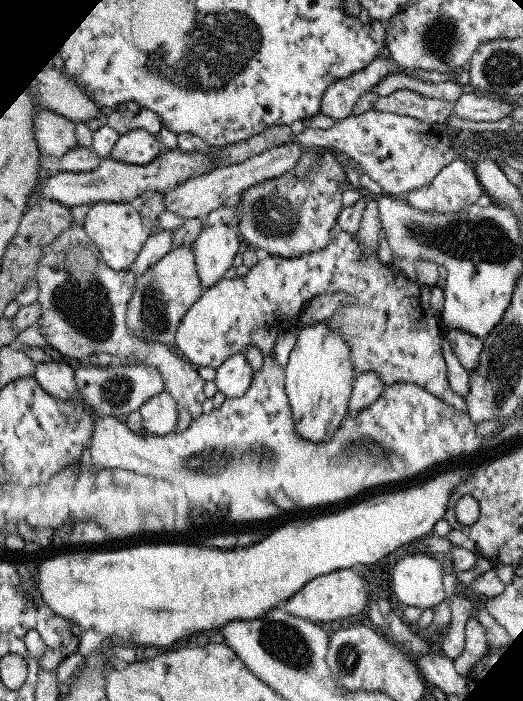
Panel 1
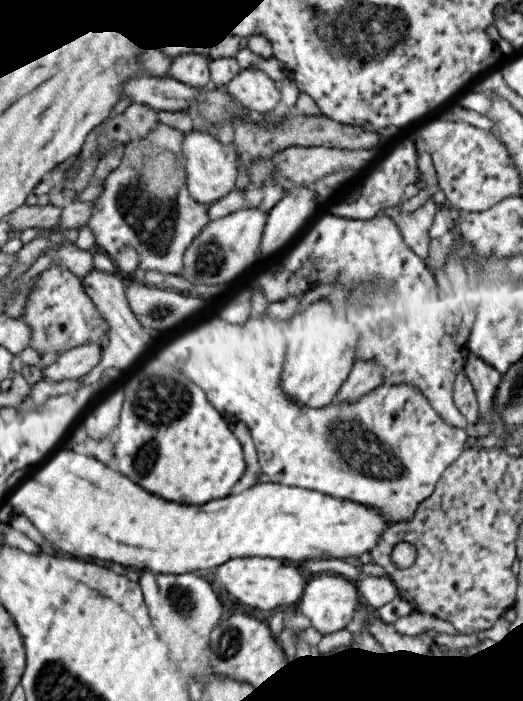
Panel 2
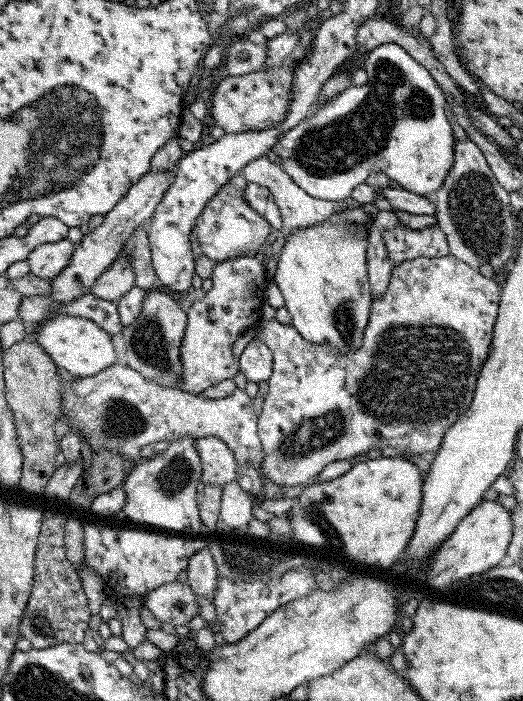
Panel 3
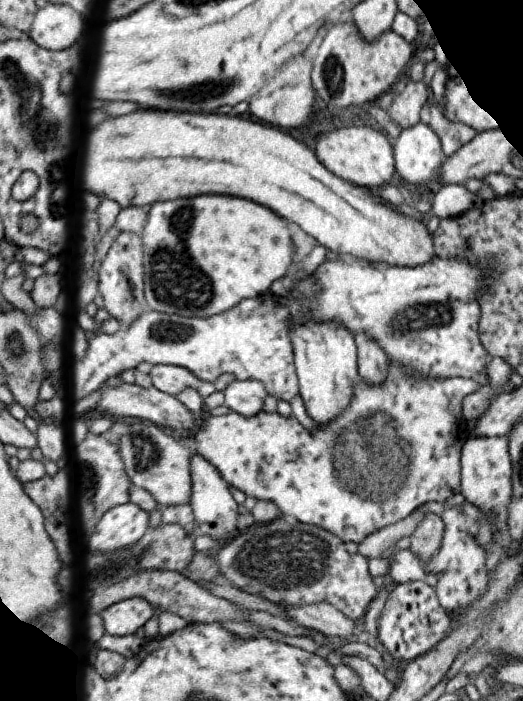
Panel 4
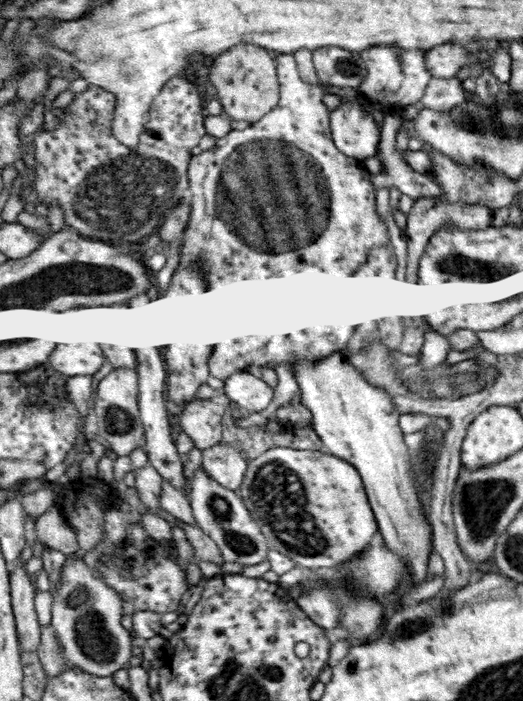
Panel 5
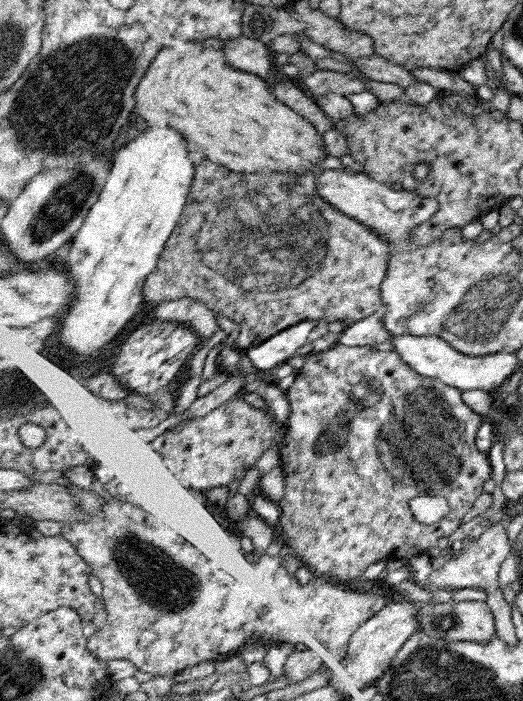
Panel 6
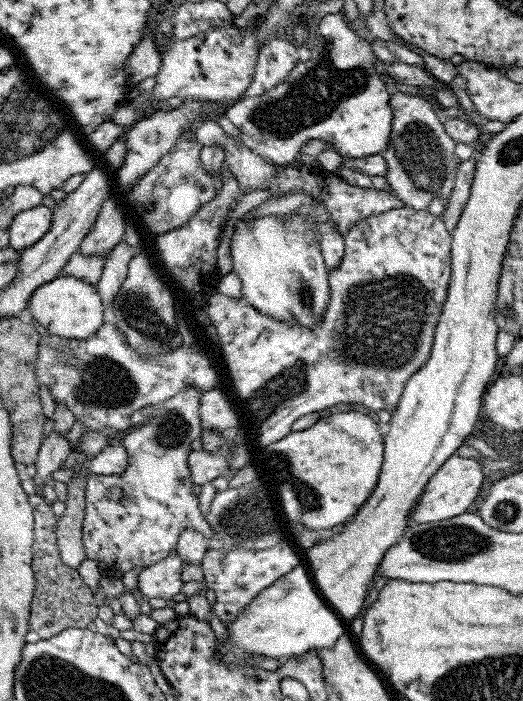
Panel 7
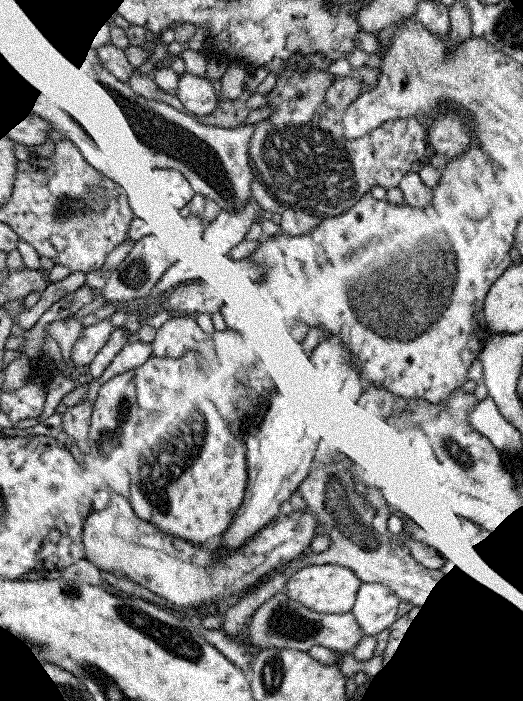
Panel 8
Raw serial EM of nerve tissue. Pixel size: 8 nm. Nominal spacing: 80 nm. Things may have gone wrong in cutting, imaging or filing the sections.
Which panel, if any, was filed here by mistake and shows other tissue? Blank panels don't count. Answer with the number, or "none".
6

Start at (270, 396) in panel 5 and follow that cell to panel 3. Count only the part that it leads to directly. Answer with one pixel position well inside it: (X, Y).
(257, 364)

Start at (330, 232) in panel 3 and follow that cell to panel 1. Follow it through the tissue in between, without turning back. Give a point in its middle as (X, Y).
(320, 371)

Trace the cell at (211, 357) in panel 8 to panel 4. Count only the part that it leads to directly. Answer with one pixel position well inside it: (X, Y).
(171, 378)

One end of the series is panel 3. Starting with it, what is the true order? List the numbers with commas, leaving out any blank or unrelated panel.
3, 7, 1, 2, 4, 8, 5

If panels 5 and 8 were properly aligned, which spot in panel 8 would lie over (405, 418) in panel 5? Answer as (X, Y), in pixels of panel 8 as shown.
(303, 501)

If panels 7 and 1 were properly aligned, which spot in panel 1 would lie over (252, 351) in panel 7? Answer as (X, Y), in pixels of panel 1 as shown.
(262, 406)

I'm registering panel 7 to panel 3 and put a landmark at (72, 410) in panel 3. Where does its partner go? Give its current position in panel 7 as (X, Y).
(61, 372)

